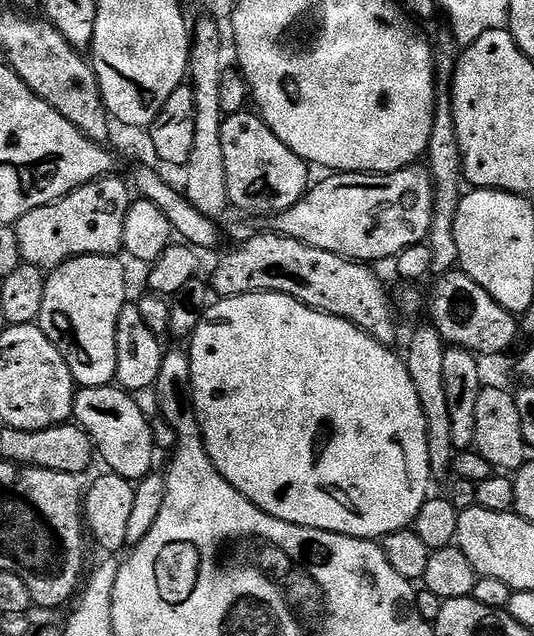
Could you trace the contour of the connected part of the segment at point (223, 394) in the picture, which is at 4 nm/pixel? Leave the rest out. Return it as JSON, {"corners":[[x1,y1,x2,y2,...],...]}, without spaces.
{"corners":[[259,291,253,295,239,295,233,299,220,299,209,306,198,329,190,337,190,365,192,366,192,406,200,417,204,448,213,465,262,513,278,517,294,525,322,529,355,539,379,541,384,536,411,528,418,517,418,509,430,497,428,482,434,479,430,453,426,449,426,417,410,381,407,362,392,352,391,346,379,343,372,335,360,331,350,321,310,309,289,295,273,291]]}

